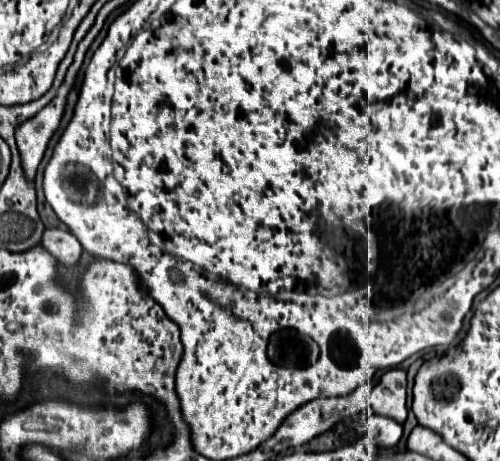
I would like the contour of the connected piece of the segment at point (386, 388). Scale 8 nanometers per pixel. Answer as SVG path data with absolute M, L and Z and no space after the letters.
M389 369L371 389L369 401L377 415L391 417L399 423L407 419L407 373L403 369Z

